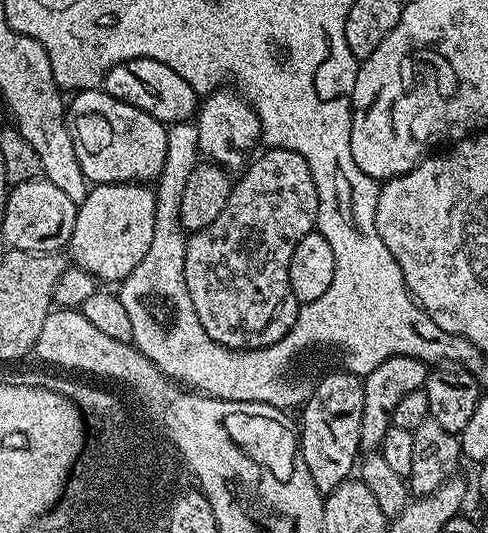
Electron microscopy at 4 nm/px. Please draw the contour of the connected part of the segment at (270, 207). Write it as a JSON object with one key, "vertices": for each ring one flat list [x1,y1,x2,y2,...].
{"vertices":[[269,148,252,164,253,161,240,173,241,181,233,184,233,192,219,218,185,241,185,281,195,314,199,314,203,330,207,330,215,343,234,350,266,348,291,330,299,307,291,290,291,254,295,254,295,246,299,246,301,239,316,229,319,210,315,178,311,178,311,166,307,166,303,154,286,148]]}

